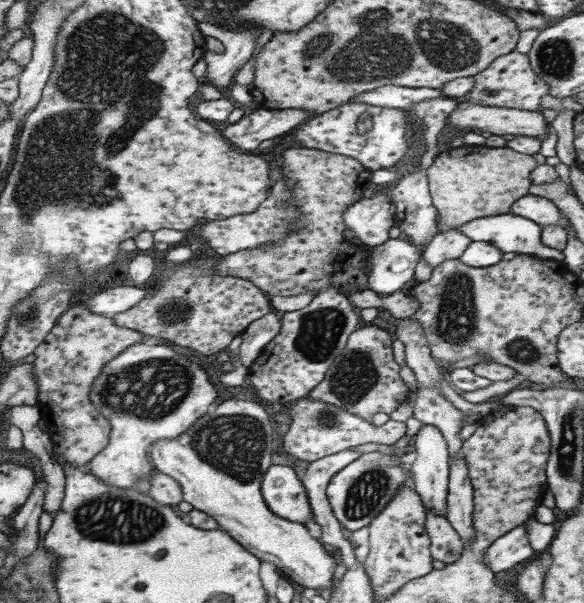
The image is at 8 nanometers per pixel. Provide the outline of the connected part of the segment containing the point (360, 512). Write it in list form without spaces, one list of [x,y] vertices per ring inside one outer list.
[[[372,451],[343,468],[330,482],[327,495],[336,518],[346,530],[353,531],[366,527],[391,502],[406,480],[408,477],[401,472],[399,455]]]

